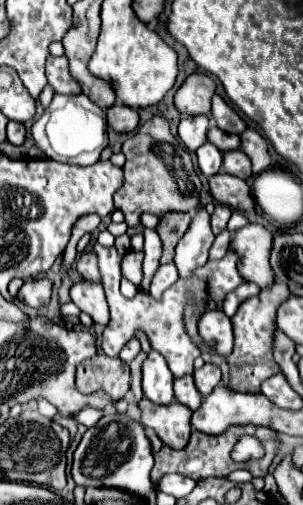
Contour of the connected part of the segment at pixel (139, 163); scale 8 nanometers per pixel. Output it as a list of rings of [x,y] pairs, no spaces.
[[[154,115],[132,137],[122,143],[124,163],[124,187],[116,191],[114,205],[126,217],[128,227],[140,225],[142,213],[162,217],[166,213],[194,213],[200,207],[202,183],[194,171],[192,157],[186,147],[170,133],[168,121],[162,115]]]

